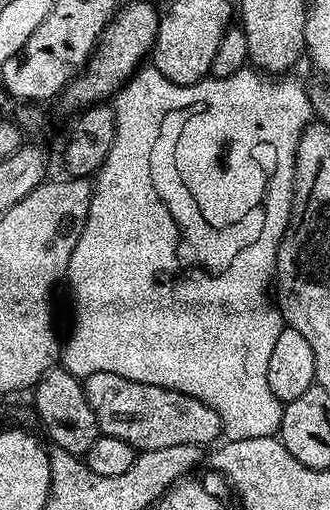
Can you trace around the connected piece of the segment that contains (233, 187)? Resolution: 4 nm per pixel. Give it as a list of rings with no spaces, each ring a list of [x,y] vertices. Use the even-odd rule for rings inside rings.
[[[154,66],[140,67],[139,71],[127,81],[126,85],[119,89],[113,97],[113,107],[115,109],[115,137],[113,146],[109,146],[109,154],[99,171],[93,177],[93,187],[91,189],[91,201],[89,202],[89,214],[85,222],[85,230],[81,230],[81,238],[77,238],[77,246],[73,246],[73,258],[69,258],[65,284],[71,287],[71,304],[75,307],[75,321],[71,324],[71,333],[66,333],[65,343],[61,348],[61,364],[67,369],[69,374],[80,378],[89,374],[121,374],[121,378],[129,378],[133,382],[145,382],[149,386],[161,386],[169,390],[177,390],[181,394],[189,394],[189,398],[197,398],[197,402],[205,402],[217,414],[223,423],[223,436],[227,440],[240,440],[241,438],[265,438],[275,436],[281,426],[283,417],[284,401],[278,400],[269,390],[269,358],[273,358],[273,346],[277,346],[277,338],[284,330],[283,316],[272,296],[273,281],[275,278],[275,263],[277,262],[277,250],[281,238],[287,229],[287,223],[291,217],[291,203],[295,193],[295,151],[299,145],[299,139],[303,137],[303,131],[307,125],[312,123],[313,113],[311,110],[311,97],[308,89],[303,89],[303,84],[299,80],[294,80],[294,75],[264,74],[254,67],[248,66],[237,70],[237,74],[229,74],[229,78],[204,78],[195,84],[174,84],[169,82]]]

